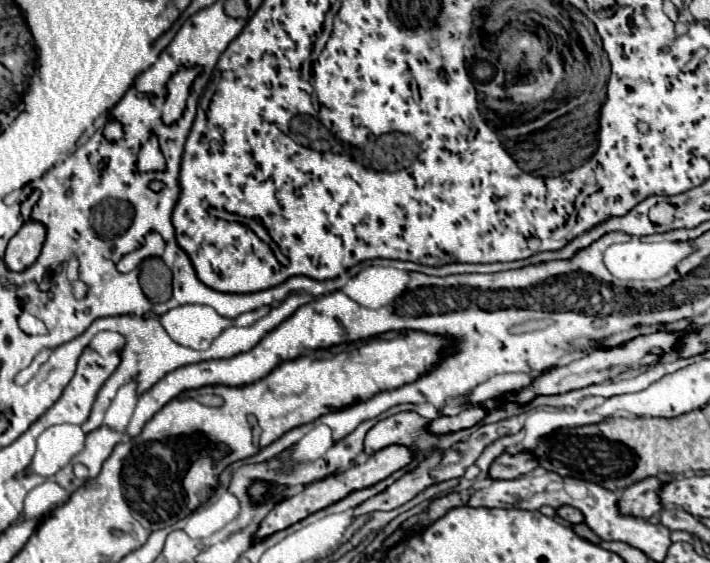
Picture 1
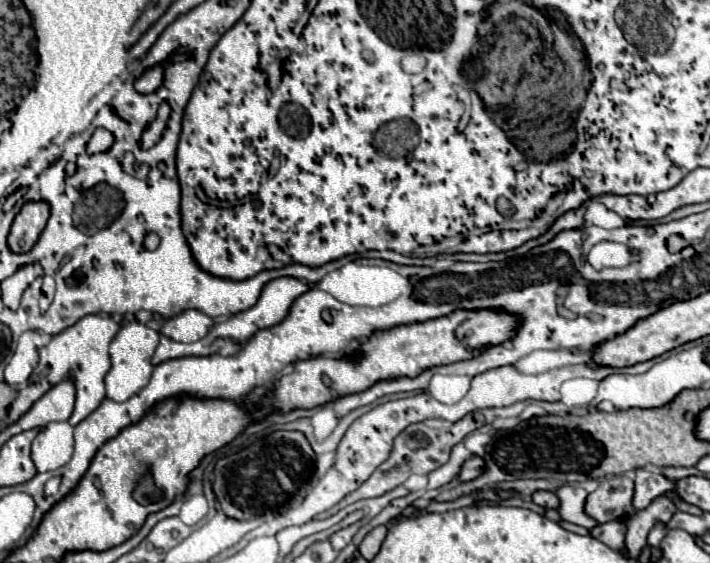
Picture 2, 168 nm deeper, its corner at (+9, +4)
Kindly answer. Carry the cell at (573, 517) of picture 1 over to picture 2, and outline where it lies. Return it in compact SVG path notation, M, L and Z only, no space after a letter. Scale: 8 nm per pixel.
M538 490L532 494L532 500L542 506L542 508L558 508L558 496L554 492L544 492L544 490Z

